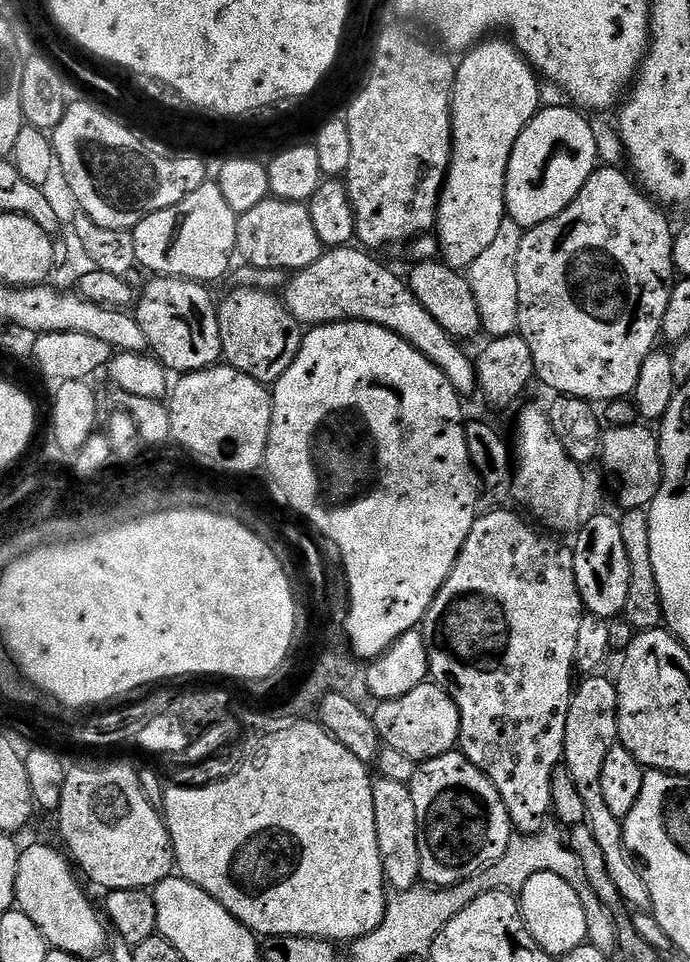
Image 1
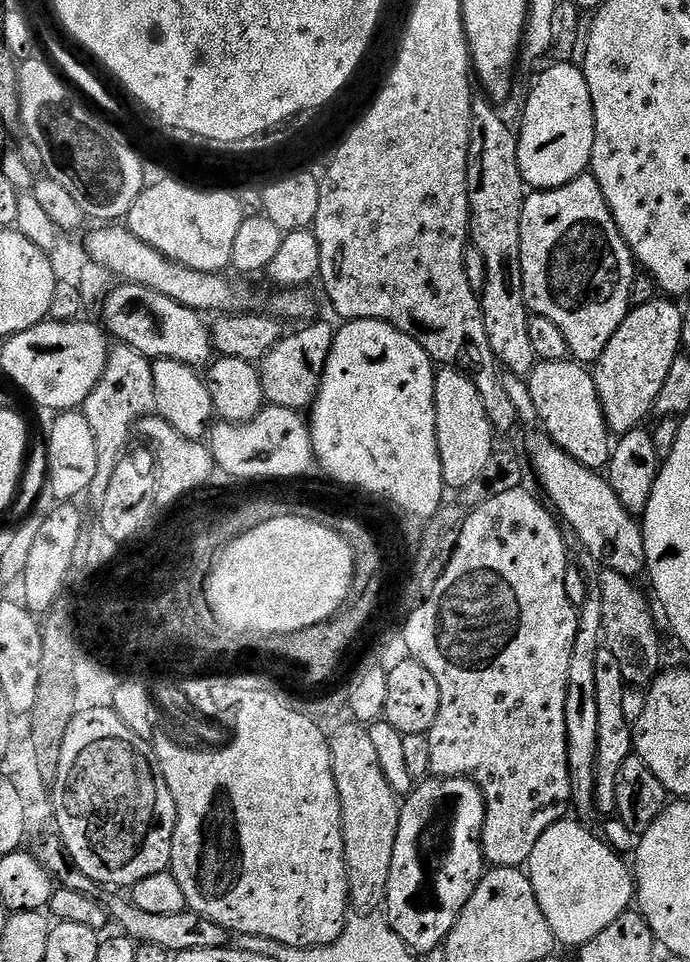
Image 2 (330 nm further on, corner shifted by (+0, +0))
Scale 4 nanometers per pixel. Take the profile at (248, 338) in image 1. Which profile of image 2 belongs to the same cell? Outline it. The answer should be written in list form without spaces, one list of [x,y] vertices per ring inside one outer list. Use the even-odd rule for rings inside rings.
[[[305,323],[301,327],[305,328],[293,336],[285,335],[259,365],[264,398],[271,407],[308,410],[316,399],[324,367],[332,349],[334,328],[333,325],[312,323]]]

